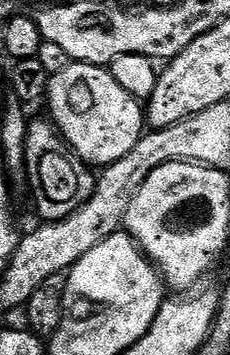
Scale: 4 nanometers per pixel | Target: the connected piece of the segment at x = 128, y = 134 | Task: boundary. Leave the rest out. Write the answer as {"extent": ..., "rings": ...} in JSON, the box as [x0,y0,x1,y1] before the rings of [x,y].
{"extent":[46,62,145,166],"rings":[[[72,62],[66,64],[61,71],[54,73],[47,84],[46,104],[51,111],[50,119],[67,147],[76,152],[86,164],[92,166],[106,166],[125,158],[125,154],[129,154],[129,150],[133,150],[133,146],[137,146],[137,142],[145,134],[144,105],[131,96],[129,90],[125,90],[125,86],[117,82],[117,78],[113,78],[110,70],[98,64]]]}

